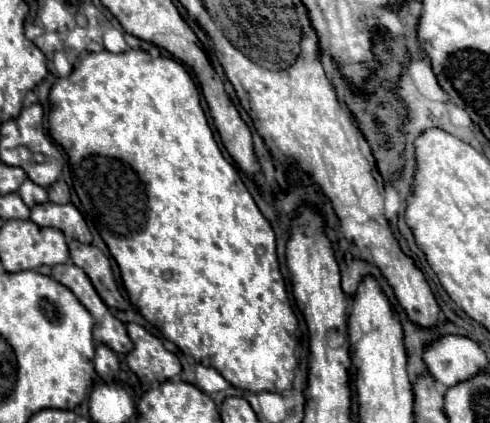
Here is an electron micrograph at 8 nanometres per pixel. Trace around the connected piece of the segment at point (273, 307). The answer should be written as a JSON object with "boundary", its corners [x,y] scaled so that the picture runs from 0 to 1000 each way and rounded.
{"boundary":[[[218,118],[186,123],[169,132],[161,151],[153,151],[145,180],[116,184],[116,194],[104,208],[100,236],[104,236],[98,272],[102,326],[139,374],[149,407],[149,444],[169,482],[169,501],[194,530],[206,563],[222,582],[227,605],[239,615],[247,634],[247,657],[263,690],[271,728],[296,757],[304,757],[304,766],[312,766],[341,804],[357,809],[373,837],[394,842],[406,861],[439,870],[480,917],[496,917],[520,931],[529,927],[573,931],[590,922],[606,870],[606,846],[602,846],[602,823],[610,813],[602,799],[606,752],[586,704],[582,662],[569,643],[569,619],[561,600],[561,553],[553,530],[533,506],[520,473],[512,468],[480,392],[455,374],[435,326],[435,312],[422,293],[418,265],[410,255],[406,213],[390,189],[386,170],[369,156],[369,147],[361,147],[357,137],[308,137],[296,118],[263,118],[251,128],[231,128]]]}

